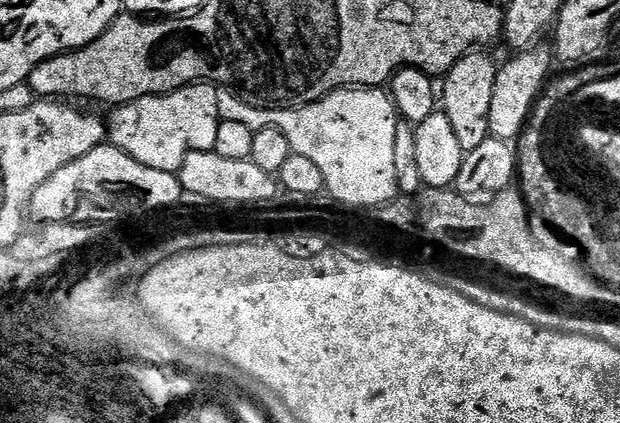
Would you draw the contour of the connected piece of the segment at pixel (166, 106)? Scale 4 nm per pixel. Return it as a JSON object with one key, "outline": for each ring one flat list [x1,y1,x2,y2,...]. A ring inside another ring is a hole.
{"outline":[[192,82,186,87,167,93,147,96,136,99,132,103,119,105,113,109,111,118,108,118,109,141,113,147,130,154,144,166,167,172,179,171,185,154,190,152,212,151,215,135,220,125,220,111,218,110,219,89,210,82]]}

